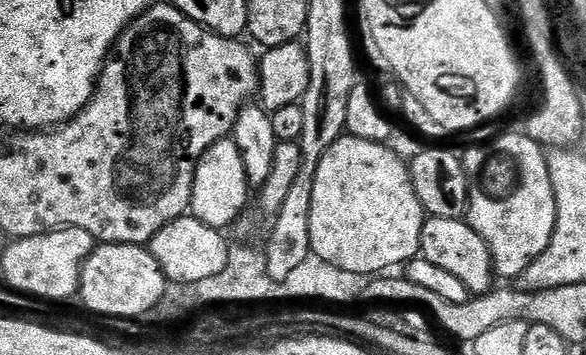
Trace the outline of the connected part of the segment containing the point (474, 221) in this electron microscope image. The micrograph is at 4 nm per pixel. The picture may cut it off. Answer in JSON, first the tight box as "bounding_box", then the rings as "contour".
{"bounding_box":[461,132,556,280],"contour":[[[524,132],[506,134],[461,155],[468,176],[468,221],[488,244],[499,279],[516,280],[548,248],[556,228],[556,196],[546,163],[548,154]]]}

